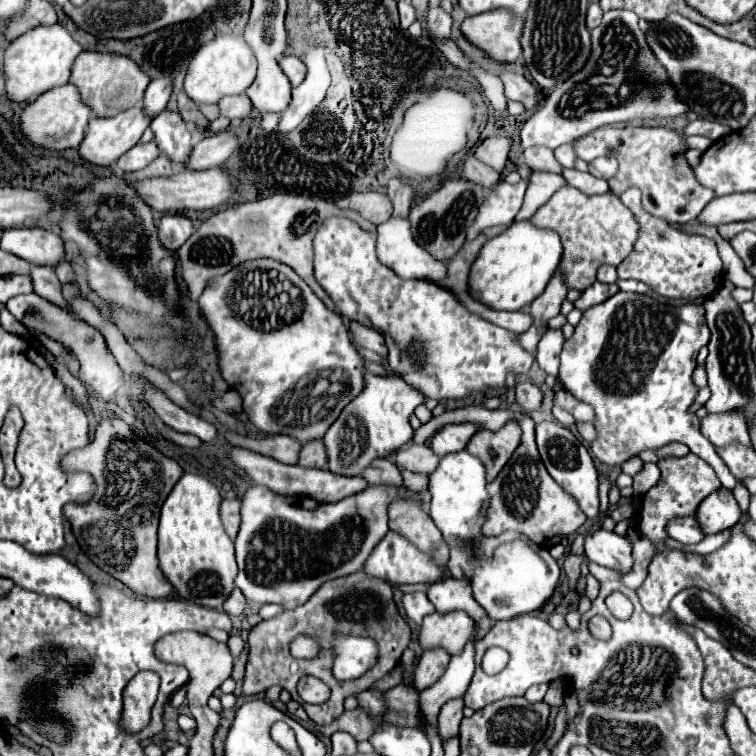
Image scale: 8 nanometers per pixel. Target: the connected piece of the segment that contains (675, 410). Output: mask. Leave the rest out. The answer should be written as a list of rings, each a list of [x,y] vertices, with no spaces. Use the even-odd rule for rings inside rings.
[[[618,292],[600,306],[592,306],[584,312],[574,336],[564,342],[558,380],[566,392],[594,408],[596,438],[590,442],[590,452],[594,458],[608,466],[622,466],[626,460],[640,456],[640,452],[644,450],[656,450],[670,442],[682,442],[690,448],[690,452],[694,452],[714,468],[724,488],[732,490],[736,486],[736,478],[718,456],[712,442],[702,434],[700,418],[688,412],[698,396],[698,388],[692,380],[696,356],[700,348],[708,344],[708,340],[710,332],[706,326],[704,308],[696,304],[672,306],[648,294]]]

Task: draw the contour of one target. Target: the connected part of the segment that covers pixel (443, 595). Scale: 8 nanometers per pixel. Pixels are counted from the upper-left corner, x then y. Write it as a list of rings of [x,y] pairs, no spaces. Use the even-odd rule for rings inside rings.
[[[444,578],[442,582],[434,582],[428,588],[428,598],[436,606],[438,612],[452,612],[452,610],[464,610],[474,620],[486,618],[484,608],[474,600],[472,586],[464,580]]]

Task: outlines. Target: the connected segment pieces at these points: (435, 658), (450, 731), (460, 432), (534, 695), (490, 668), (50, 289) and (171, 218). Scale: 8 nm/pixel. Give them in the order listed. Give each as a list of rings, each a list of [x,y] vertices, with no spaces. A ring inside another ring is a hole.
[[[436,646],[436,648],[424,650],[418,662],[418,668],[414,672],[414,688],[424,690],[432,682],[436,682],[436,678],[440,678],[440,674],[446,670],[448,662],[450,662],[450,654],[446,648]]]
[[[462,698],[446,702],[440,708],[440,714],[438,714],[438,732],[440,732],[440,740],[442,742],[448,742],[450,738],[458,736],[458,724],[462,720],[462,708],[464,708]]]
[[[464,422],[464,424],[446,424],[442,430],[438,430],[432,438],[430,438],[430,448],[432,452],[442,458],[448,452],[460,452],[466,448],[468,440],[474,436],[474,432],[480,426]]]
[[[536,684],[536,686],[532,686],[532,688],[524,694],[524,698],[530,700],[530,702],[540,702],[540,700],[544,698],[546,690],[548,690],[548,684]]]
[[[493,647],[484,654],[482,666],[484,666],[484,670],[486,670],[488,674],[496,674],[496,672],[500,672],[500,670],[506,666],[508,660],[508,652],[500,647]]]
[[[32,266],[30,268],[30,278],[34,284],[34,292],[40,294],[42,298],[50,298],[50,302],[56,302],[64,308],[68,308],[68,300],[60,292],[60,282],[50,266]]]
[[[164,214],[158,228],[162,244],[172,252],[176,252],[194,232],[192,222],[184,214]]]

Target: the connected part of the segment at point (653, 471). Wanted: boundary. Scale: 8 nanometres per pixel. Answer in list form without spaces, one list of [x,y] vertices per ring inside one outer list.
[[[644,464],[642,472],[638,476],[634,476],[634,496],[642,496],[646,494],[660,478],[660,470],[656,464]]]

